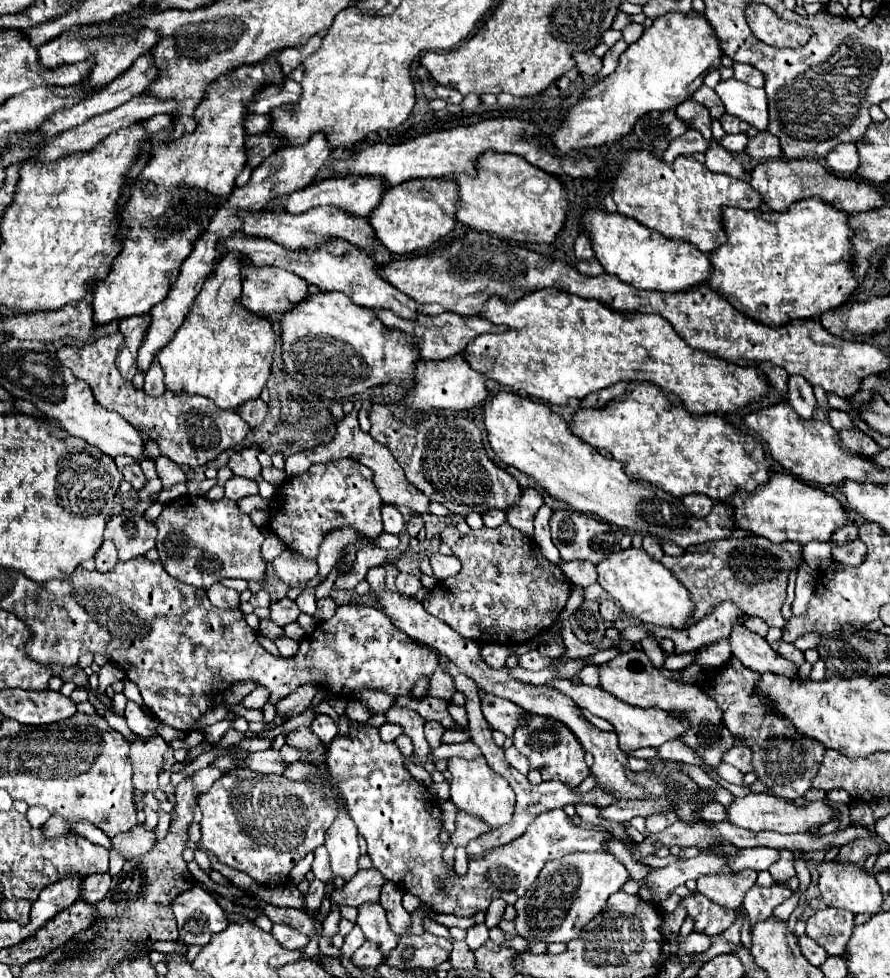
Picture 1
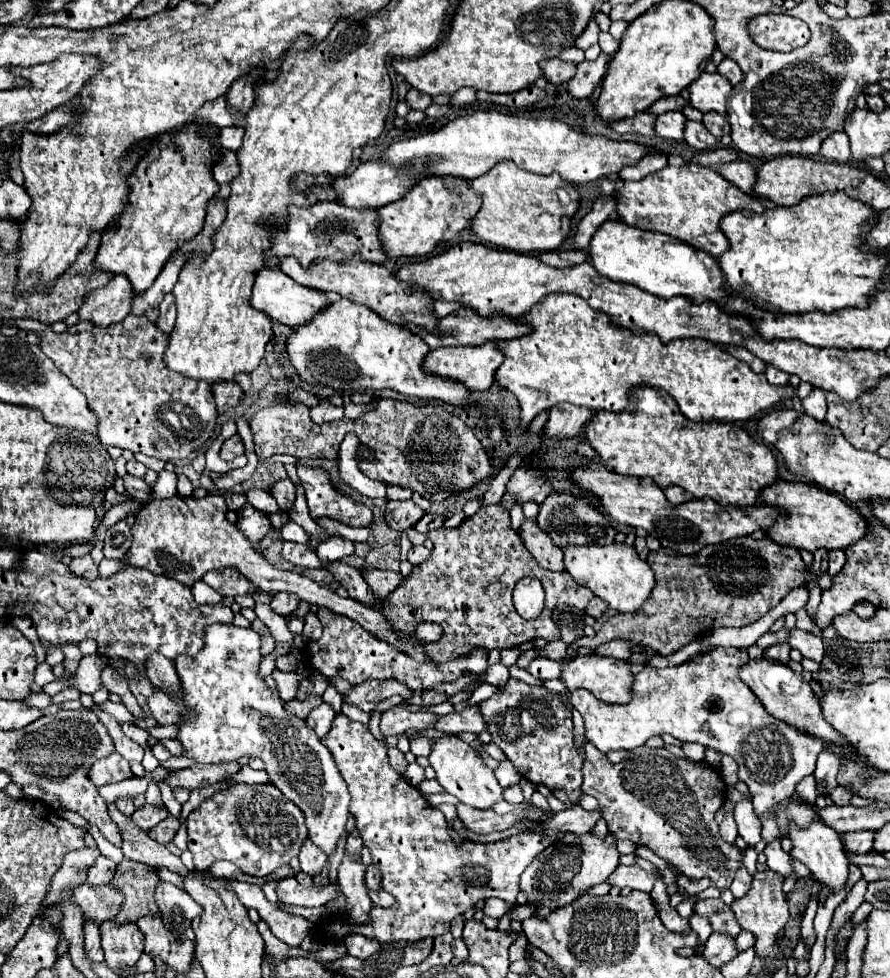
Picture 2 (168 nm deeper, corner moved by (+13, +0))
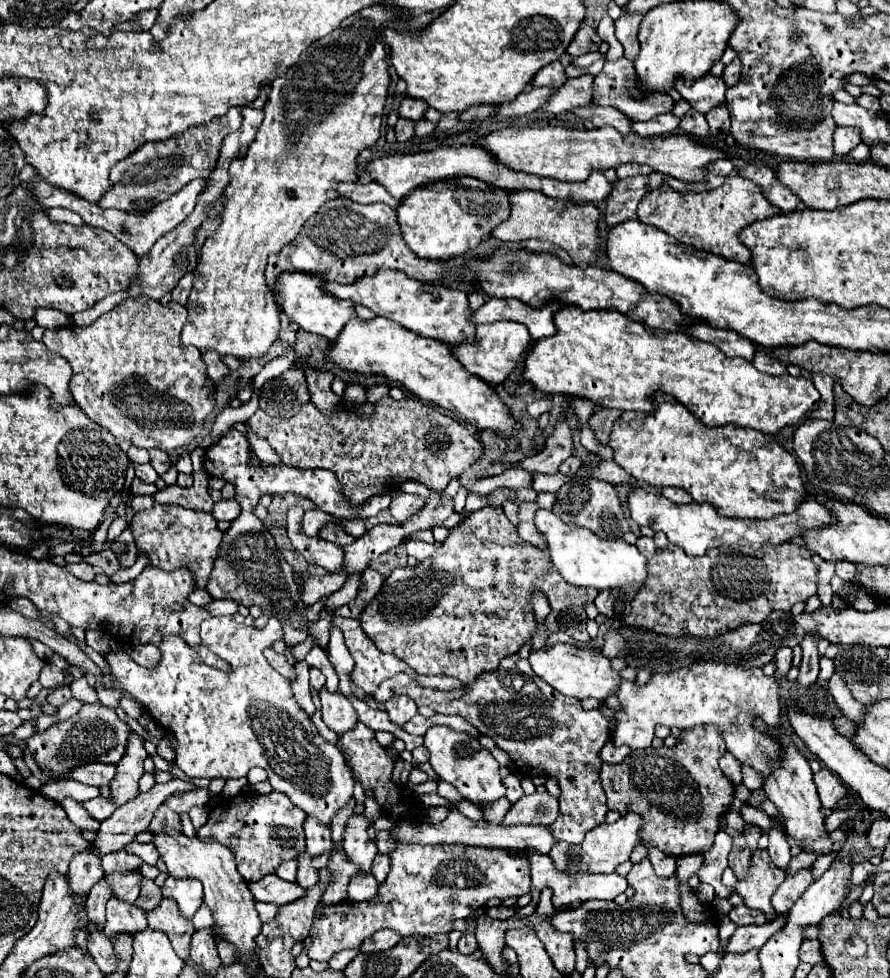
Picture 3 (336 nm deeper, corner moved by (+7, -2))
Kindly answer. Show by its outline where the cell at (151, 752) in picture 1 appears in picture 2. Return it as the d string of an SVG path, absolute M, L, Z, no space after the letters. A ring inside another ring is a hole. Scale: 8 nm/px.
M113 753L93 763L93 767L89 769L89 777L97 787L101 787L107 783L119 783L123 779L131 779L133 773L131 773L131 765L119 753Z

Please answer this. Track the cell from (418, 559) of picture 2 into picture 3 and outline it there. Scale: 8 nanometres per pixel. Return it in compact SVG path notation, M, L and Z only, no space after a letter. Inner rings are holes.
M407 539L405 541L405 547L407 547L407 553L411 557L415 557L417 561L423 561L423 559L431 557L433 551L435 551L435 545L425 543L425 541L417 541L417 539Z

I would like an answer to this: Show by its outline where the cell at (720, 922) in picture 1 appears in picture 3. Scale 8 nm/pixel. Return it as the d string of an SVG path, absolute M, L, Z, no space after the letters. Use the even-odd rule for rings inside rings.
M745 905L741 907L733 907L731 913L729 913L729 919L735 923L735 925L761 925L765 923L765 915L763 913L757 913L755 909L749 909Z

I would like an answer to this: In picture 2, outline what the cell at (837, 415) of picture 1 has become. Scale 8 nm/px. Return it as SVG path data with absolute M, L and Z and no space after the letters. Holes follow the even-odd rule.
M813 389L813 393L803 399L803 407L805 407L805 413L809 413L811 417L815 417L817 421L825 421L827 403L825 403L825 393L823 391Z

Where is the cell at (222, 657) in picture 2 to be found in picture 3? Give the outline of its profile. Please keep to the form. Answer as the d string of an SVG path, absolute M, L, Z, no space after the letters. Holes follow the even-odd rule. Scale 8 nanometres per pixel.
M231 615L207 617L201 623L201 639L203 639L203 645L209 647L219 657L225 657L225 661L235 661L235 671L223 673L203 665L194 649L183 639L177 635L169 635L159 645L161 661L155 669L139 667L133 659L129 659L129 655L123 649L117 653L109 653L107 661L111 667L113 679L121 685L123 691L133 695L133 699L141 703L145 711L165 731L169 731L177 739L175 763L189 777L239 779L239 777L245 777L251 767L263 767L275 791L283 791L307 815L313 815L325 825L329 825L333 815L353 795L353 777L345 763L343 753L335 745L329 745L319 735L311 717L295 701L289 681L283 675L279 675L263 657L265 647L271 647L273 641L283 639L281 623L275 617L271 617L267 627L257 631L253 627L235 623Z

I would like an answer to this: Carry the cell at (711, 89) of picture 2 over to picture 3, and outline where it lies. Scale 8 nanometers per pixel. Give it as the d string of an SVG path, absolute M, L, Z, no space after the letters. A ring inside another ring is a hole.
M711 73L699 77L697 81L693 81L693 85L685 85L685 81L677 81L677 85L673 87L699 113L709 113L713 107L723 103L727 89L725 81L721 77L713 77Z

